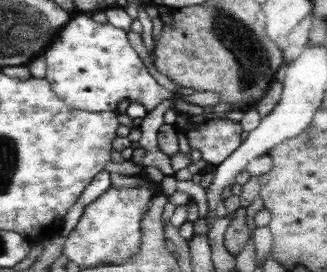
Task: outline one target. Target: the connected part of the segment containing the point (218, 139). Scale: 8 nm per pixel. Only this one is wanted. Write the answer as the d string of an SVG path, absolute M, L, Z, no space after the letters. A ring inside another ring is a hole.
M178 113L177 127L184 132L193 152L198 154L201 164L219 166L227 161L243 143L243 127L229 118L205 122L205 127L190 127L190 116Z

